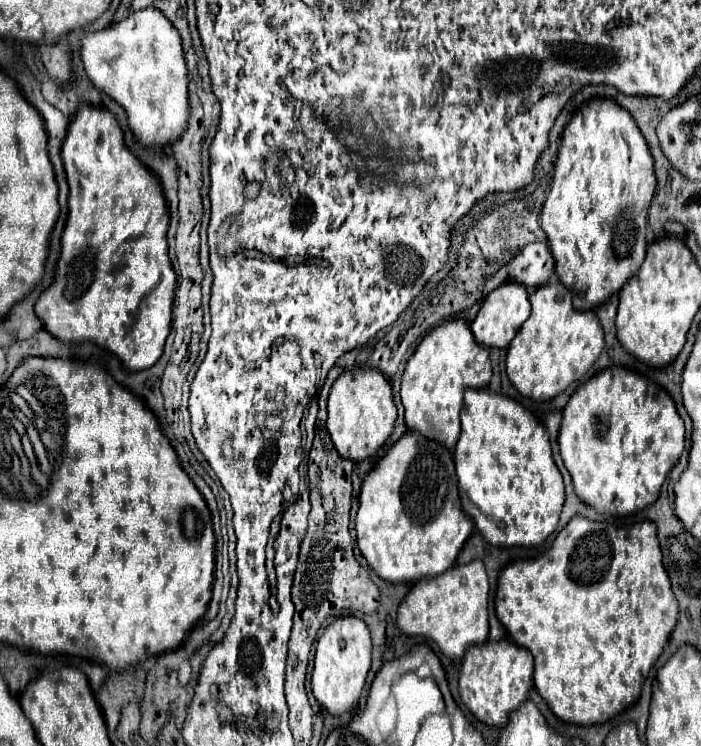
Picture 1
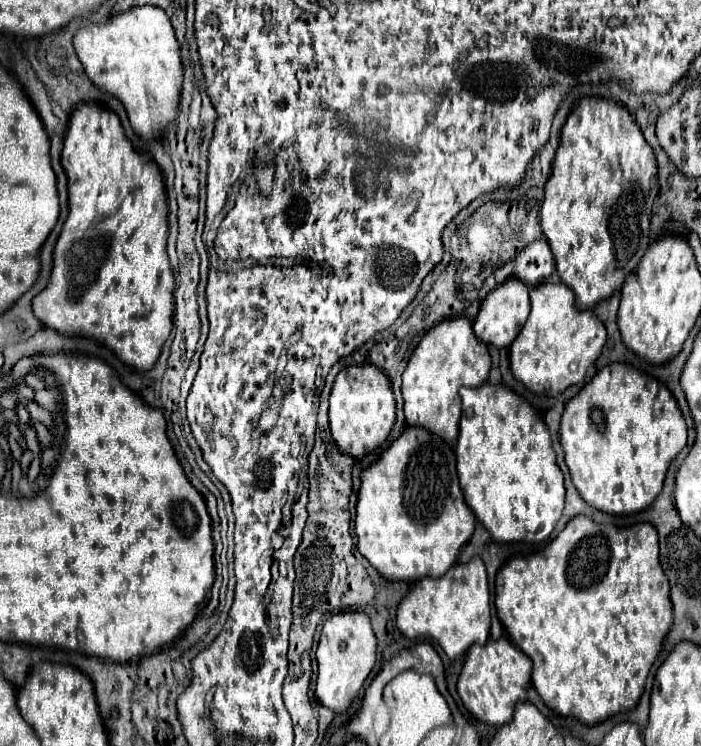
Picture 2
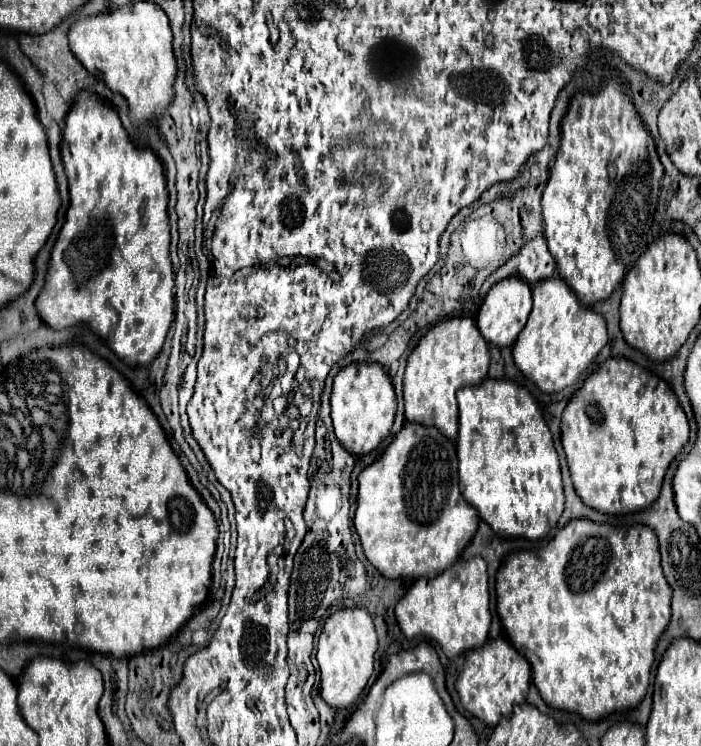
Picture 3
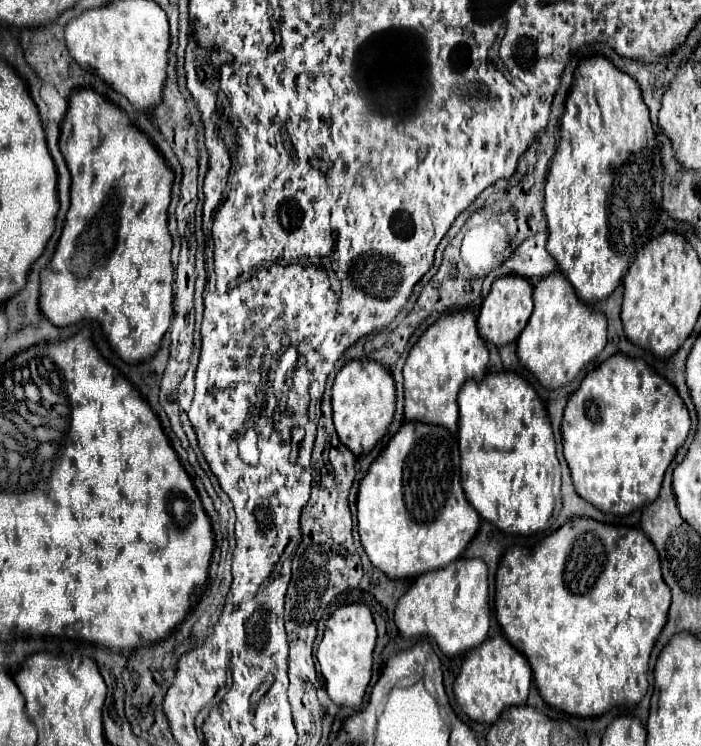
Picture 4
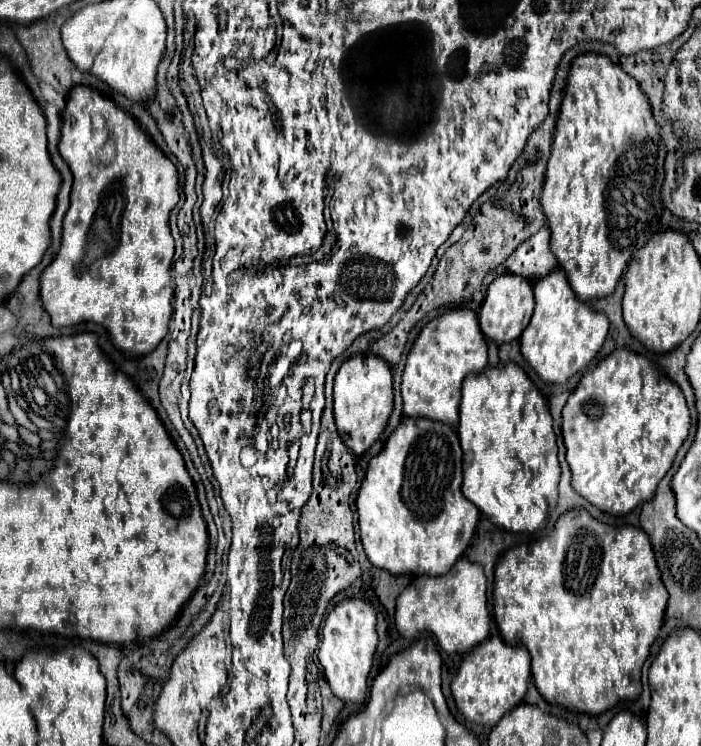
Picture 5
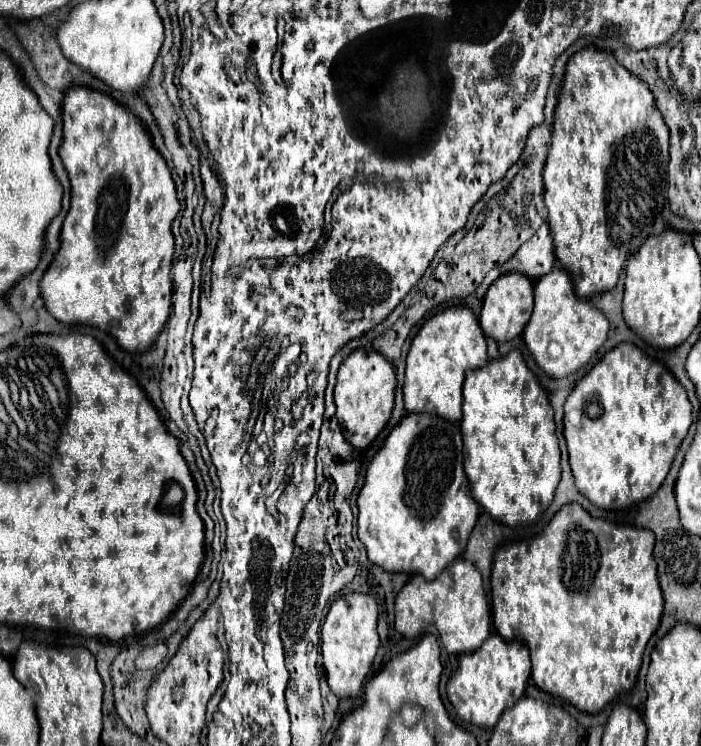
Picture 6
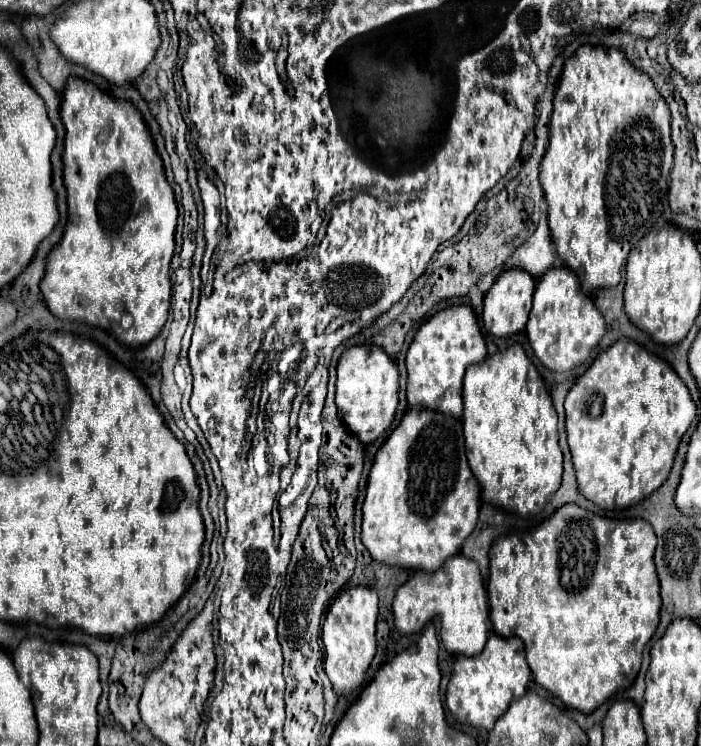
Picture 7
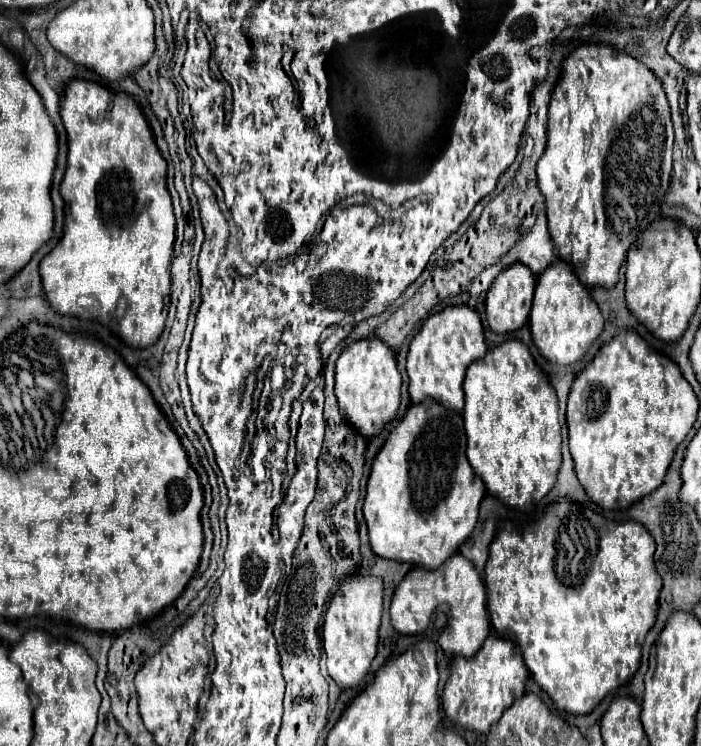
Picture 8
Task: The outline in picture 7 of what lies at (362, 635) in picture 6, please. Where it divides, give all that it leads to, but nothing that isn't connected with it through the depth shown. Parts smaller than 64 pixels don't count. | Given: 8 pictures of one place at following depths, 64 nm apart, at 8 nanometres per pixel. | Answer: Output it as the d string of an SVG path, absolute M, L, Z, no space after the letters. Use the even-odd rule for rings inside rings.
M354 586L344 590L328 608L322 626L324 642L324 672L332 682L338 696L358 690L366 678L366 670L376 654L376 620L378 620L378 594L374 590Z

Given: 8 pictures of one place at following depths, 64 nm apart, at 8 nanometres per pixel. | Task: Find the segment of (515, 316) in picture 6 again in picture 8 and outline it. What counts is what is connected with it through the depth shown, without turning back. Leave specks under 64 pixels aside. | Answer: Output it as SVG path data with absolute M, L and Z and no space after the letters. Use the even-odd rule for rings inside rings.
M512 264L510 268L498 274L498 278L494 280L492 288L486 294L486 322L494 334L506 334L526 324L532 308L534 286L536 286L536 278L530 272L530 268L526 268L524 264Z

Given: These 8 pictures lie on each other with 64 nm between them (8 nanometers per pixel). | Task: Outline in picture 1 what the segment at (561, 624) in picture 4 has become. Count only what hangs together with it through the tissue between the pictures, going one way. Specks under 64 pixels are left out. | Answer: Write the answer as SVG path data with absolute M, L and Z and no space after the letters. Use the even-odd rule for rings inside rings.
M574 516L568 522L568 526L556 536L552 548L535 558L518 559L512 562L510 566L506 566L502 570L502 574L498 578L498 590L496 590L496 600L494 600L496 616L506 626L510 638L518 646L532 652L532 656L534 656L534 686L542 694L542 698L546 700L546 704L554 712L554 716L558 716L564 722L572 722L572 724L580 724L580 726L604 724L612 716L628 710L630 706L634 706L640 698L640 692L642 692L642 686L644 686L644 682L650 674L650 668L654 666L654 662L662 654L662 650L664 650L664 646L666 646L666 642L668 642L668 638L670 638L670 634L676 626L678 602L674 598L670 578L668 578L664 564L662 564L662 552L660 552L658 538L656 538L656 524L654 522L642 522L642 528L638 528L638 532L634 532L634 534L632 532L634 530L622 532L614 524L604 524L604 522L588 520L584 516Z

